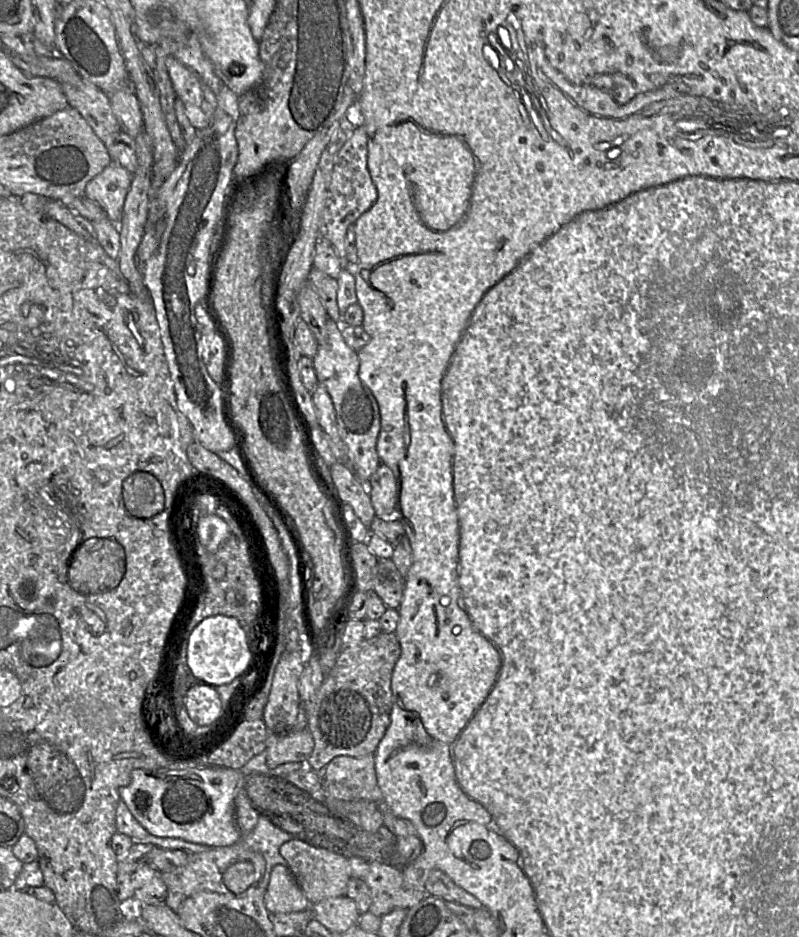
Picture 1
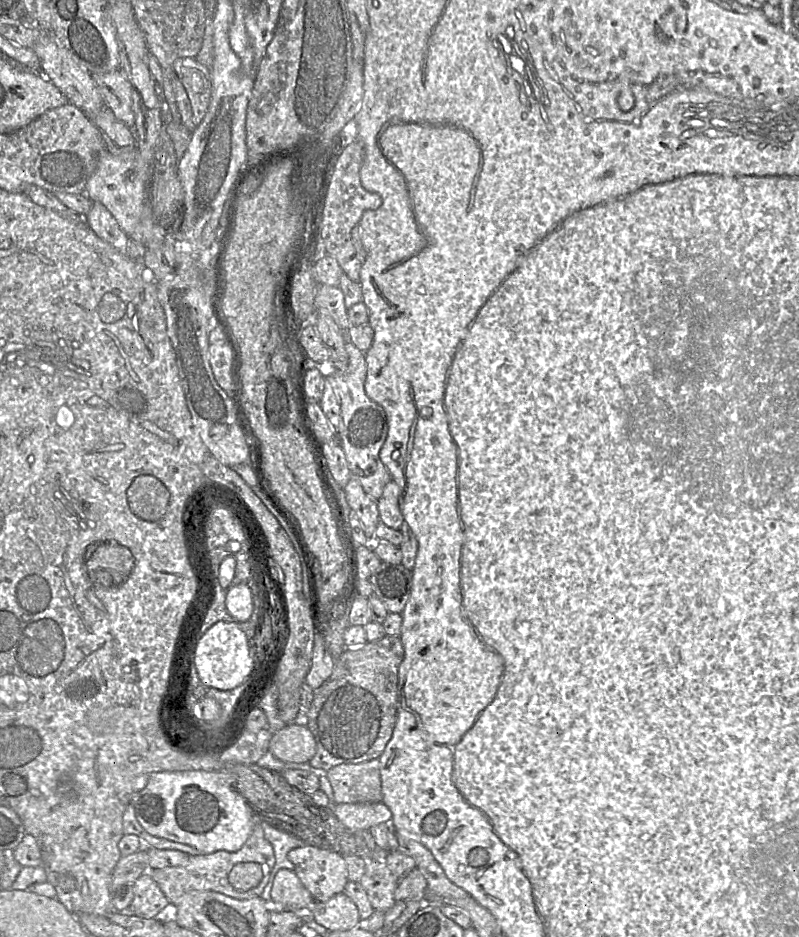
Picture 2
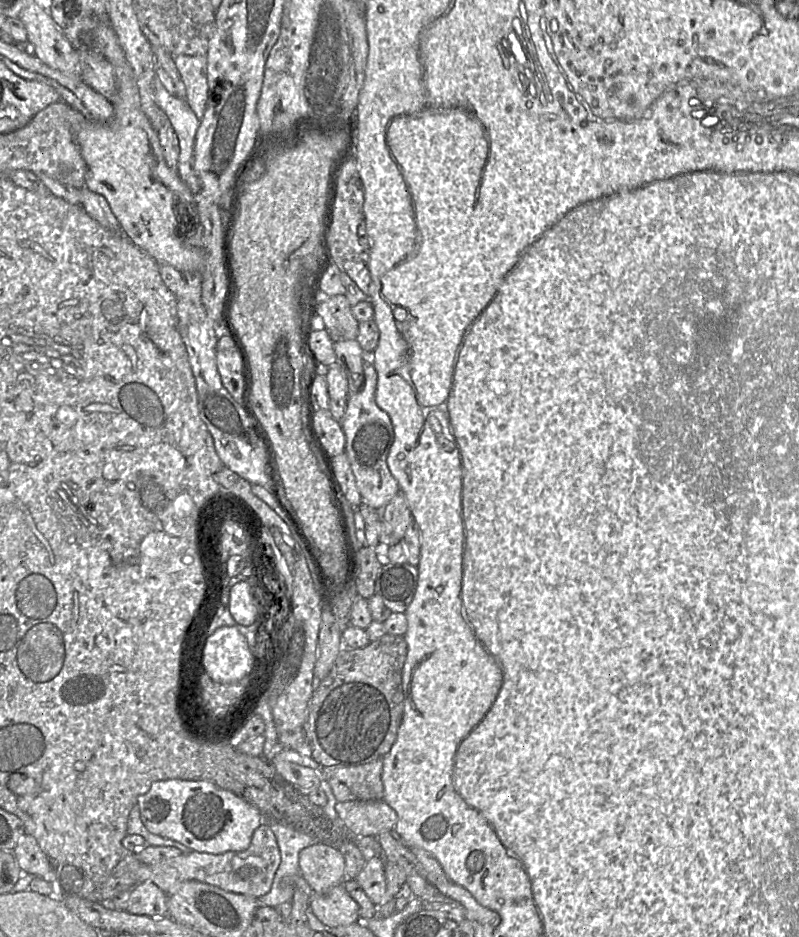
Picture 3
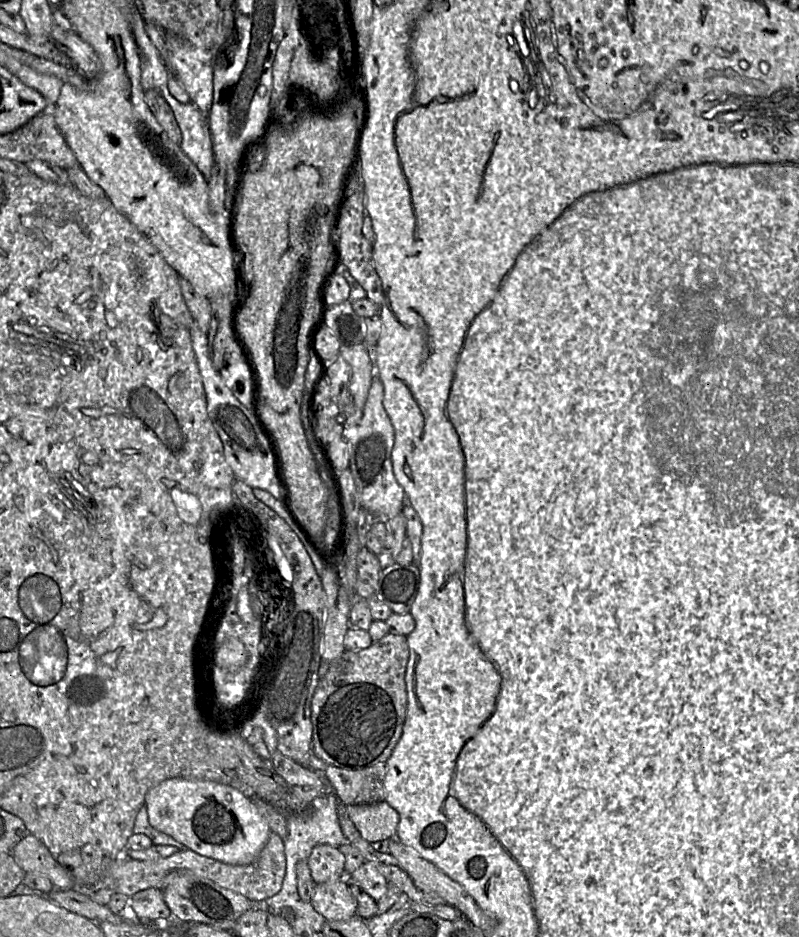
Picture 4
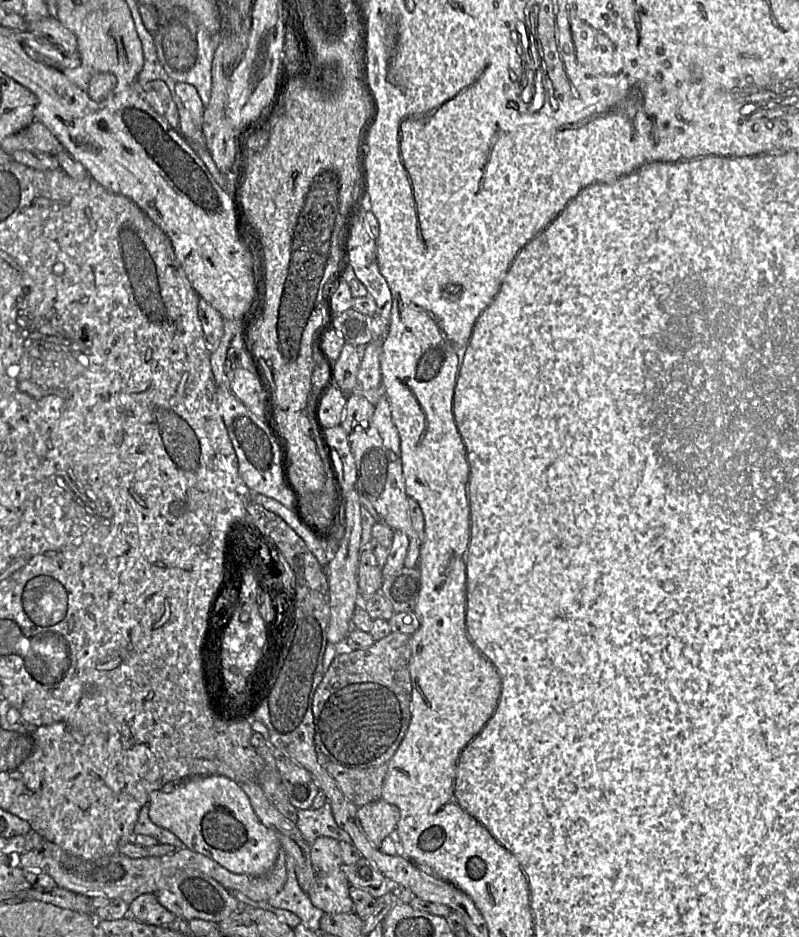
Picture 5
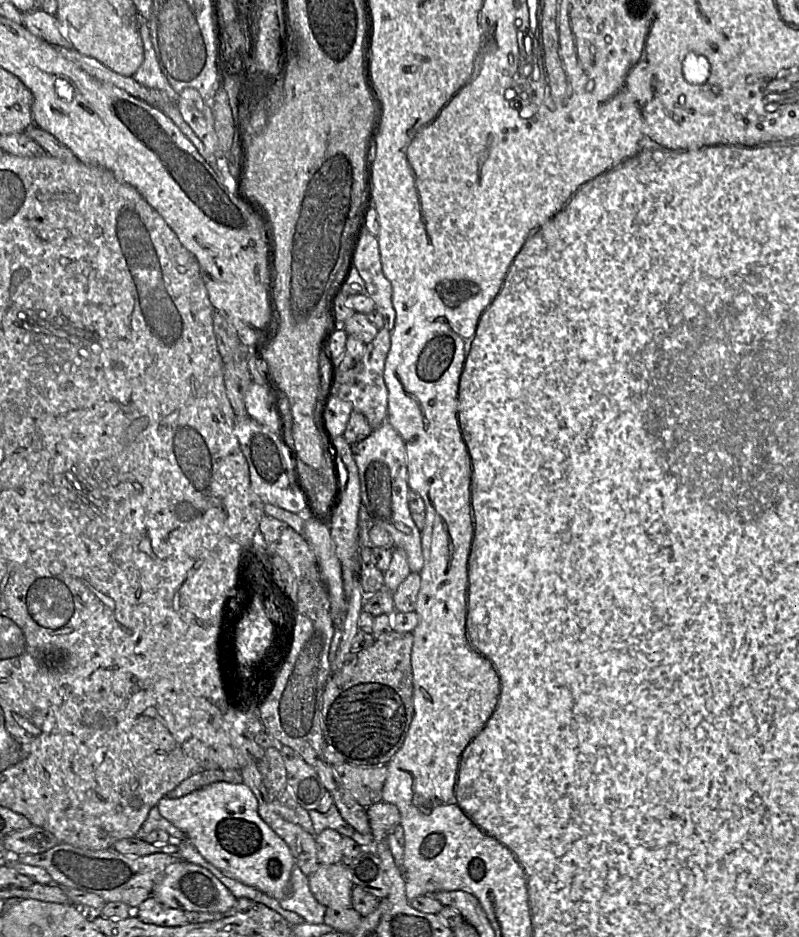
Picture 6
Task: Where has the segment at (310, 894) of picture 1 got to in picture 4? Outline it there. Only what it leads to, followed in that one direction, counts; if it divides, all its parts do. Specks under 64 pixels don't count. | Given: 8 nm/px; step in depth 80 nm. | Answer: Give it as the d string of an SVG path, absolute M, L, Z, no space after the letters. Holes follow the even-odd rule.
M328 844L315 846L307 864L315 884L335 881L346 877L345 858L340 850Z

